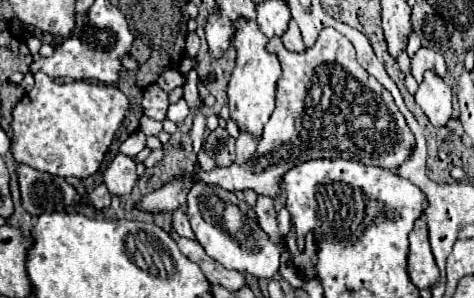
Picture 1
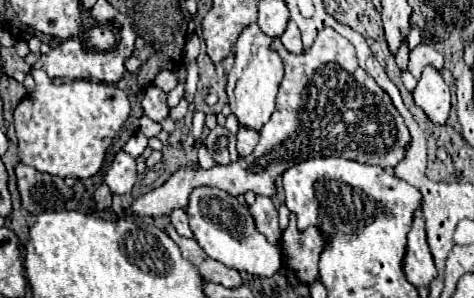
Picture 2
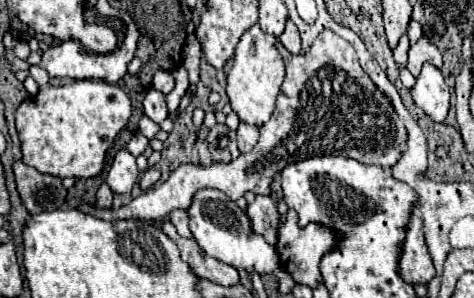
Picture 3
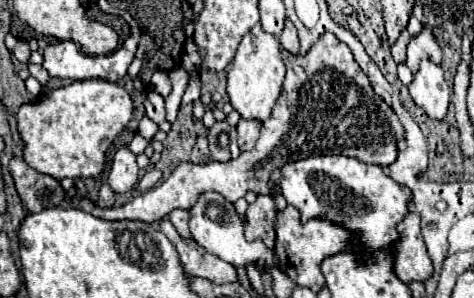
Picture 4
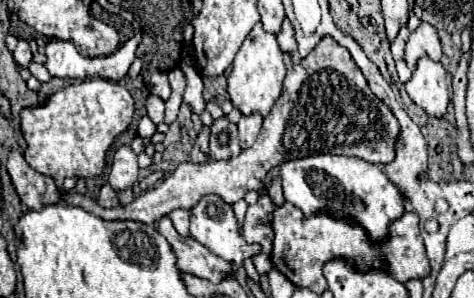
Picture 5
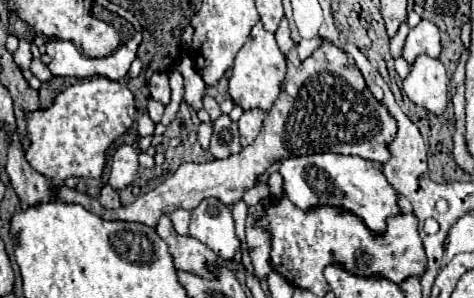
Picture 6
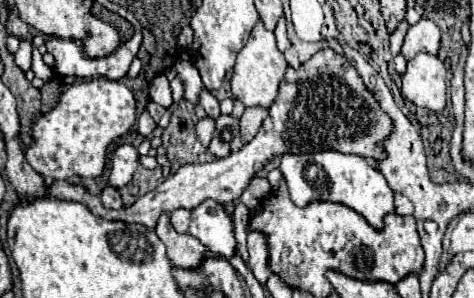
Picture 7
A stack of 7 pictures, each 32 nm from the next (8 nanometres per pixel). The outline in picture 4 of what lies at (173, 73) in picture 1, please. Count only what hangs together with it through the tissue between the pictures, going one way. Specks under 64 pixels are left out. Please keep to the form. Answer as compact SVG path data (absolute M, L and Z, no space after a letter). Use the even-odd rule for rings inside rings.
M162 70L154 72L150 84L152 84L152 90L158 92L158 94L162 94L162 96L168 96L170 90L172 90L172 82L168 78L168 72L162 72Z

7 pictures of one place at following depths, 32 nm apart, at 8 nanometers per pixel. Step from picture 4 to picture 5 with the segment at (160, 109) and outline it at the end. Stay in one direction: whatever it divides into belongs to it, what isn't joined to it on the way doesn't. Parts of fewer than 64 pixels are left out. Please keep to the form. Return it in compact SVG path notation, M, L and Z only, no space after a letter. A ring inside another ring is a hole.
M150 94L146 100L146 110L148 110L148 116L164 116L164 100Z

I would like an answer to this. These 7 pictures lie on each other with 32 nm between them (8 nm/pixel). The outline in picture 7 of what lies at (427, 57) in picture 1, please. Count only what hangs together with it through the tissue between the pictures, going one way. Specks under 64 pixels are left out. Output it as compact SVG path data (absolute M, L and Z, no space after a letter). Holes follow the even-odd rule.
M422 18L418 24L410 26L402 46L402 56L406 60L412 60L420 52L438 54L438 50L440 50L440 30L432 20Z

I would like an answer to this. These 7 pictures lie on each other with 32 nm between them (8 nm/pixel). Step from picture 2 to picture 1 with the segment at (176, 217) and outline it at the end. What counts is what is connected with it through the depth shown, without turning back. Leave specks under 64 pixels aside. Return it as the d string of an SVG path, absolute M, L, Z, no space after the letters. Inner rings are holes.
M174 210L174 222L172 222L172 226L174 226L174 230L176 230L178 236L194 238L194 232L192 232L192 228L188 224L188 218L186 218L186 214L182 210Z

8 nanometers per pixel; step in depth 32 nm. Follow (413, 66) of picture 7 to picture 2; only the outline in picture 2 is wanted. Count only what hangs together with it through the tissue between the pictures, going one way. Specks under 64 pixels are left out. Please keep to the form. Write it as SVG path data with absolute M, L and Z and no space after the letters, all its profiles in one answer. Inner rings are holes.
M426 68L422 72L422 78L414 90L414 100L432 124L446 124L450 116L450 88L442 80L440 72L434 68Z

